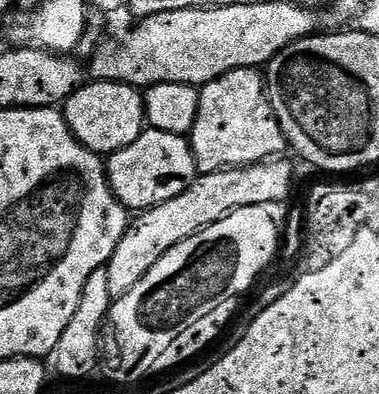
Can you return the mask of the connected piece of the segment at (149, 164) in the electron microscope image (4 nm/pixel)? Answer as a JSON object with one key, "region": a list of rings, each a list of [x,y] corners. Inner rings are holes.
{"region":[[[153,129],[143,131],[136,141],[132,141],[132,145],[109,156],[106,163],[106,180],[114,196],[130,213],[147,211],[156,205],[164,205],[164,201],[172,201],[172,197],[180,197],[180,193],[184,193],[184,189],[188,189],[199,174],[187,136]]]}

